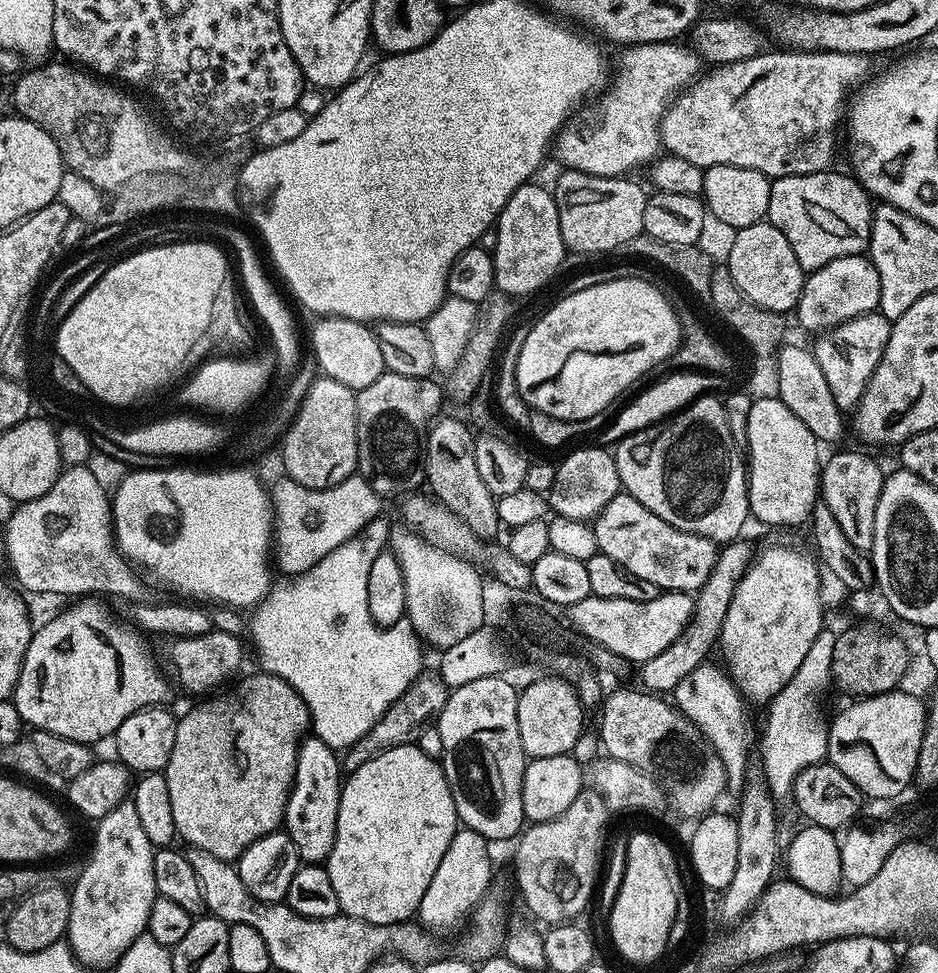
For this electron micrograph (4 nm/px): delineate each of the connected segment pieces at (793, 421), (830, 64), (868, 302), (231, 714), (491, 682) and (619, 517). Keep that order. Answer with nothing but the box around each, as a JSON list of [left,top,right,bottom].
[[746,398,822,524],[658,50,852,178],[798,255,880,322],[163,670,310,862],[438,675,526,842],[591,490,718,594]]

